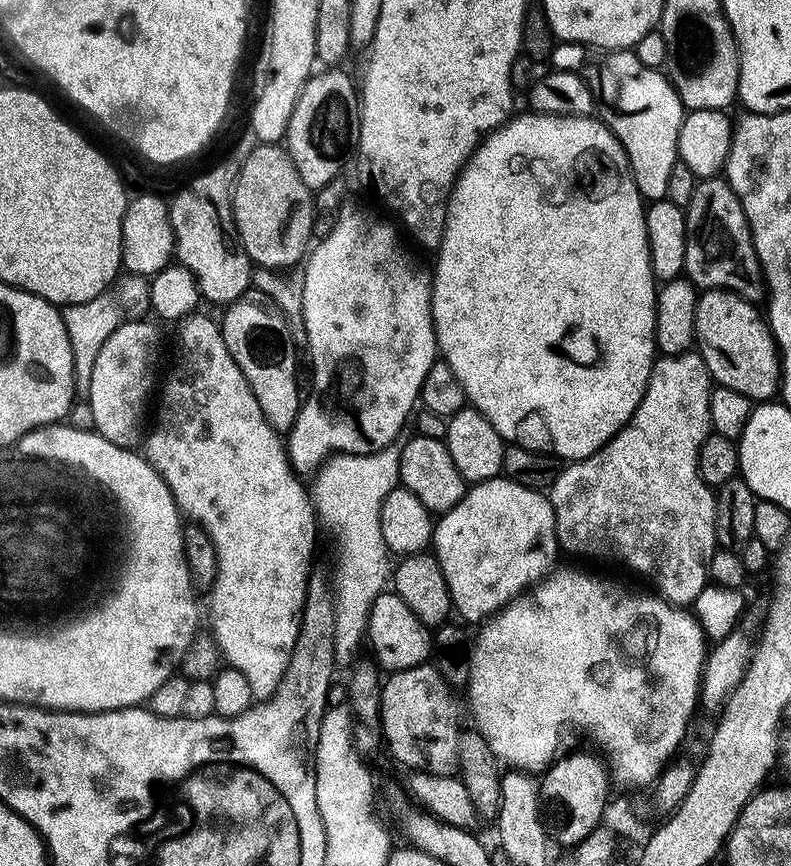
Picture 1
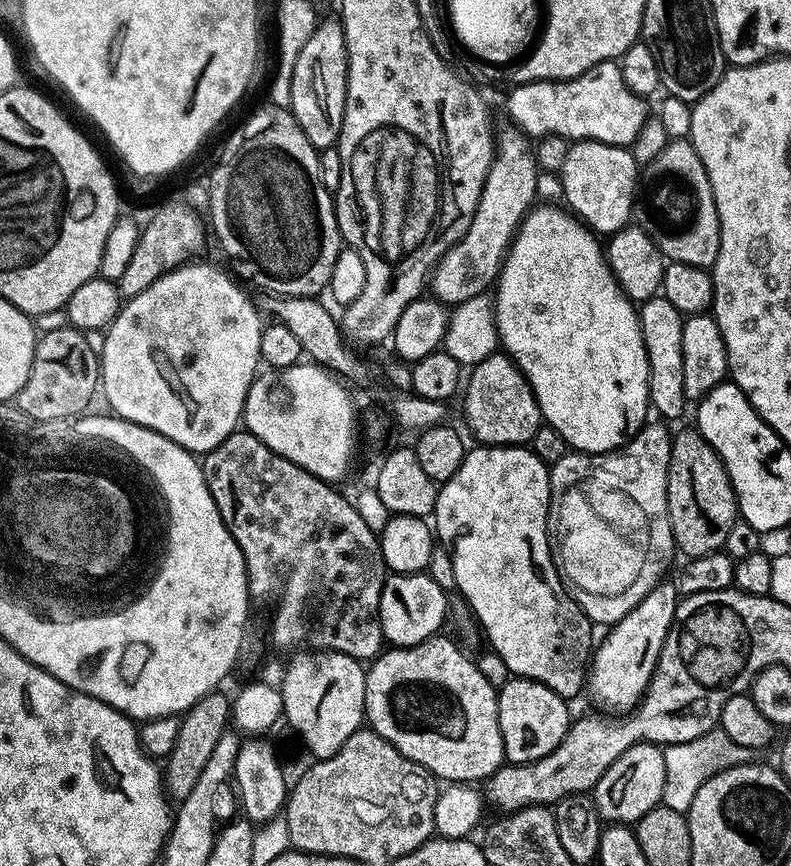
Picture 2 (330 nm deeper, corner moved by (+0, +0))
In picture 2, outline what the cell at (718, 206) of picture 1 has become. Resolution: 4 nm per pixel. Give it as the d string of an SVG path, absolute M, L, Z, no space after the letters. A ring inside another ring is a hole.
M669 139L662 152L649 164L643 165L642 187L634 205L634 216L639 227L656 243L656 248L665 261L711 269L720 245L720 223L718 210L714 206L714 190L710 186L706 166L702 166L702 158L698 158L691 139Z

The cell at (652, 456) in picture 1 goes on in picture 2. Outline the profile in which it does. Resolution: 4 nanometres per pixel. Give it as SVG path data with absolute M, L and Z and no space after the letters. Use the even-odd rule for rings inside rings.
M645 423L644 427L624 445L623 448L615 452L601 452L593 454L590 452L569 451L568 455L563 456L557 464L551 465L550 468L550 502L548 503L548 522L550 525L550 536L554 541L554 559L565 577L572 576L576 584L569 583L567 590L578 602L578 606L588 615L588 619L593 625L611 626L617 624L650 590L655 588L661 580L665 579L668 563L672 560L674 545L672 543L672 527L668 517L668 495L666 494L666 482L668 481L668 463L670 462L670 446L672 445L672 436L663 428L665 425Z

